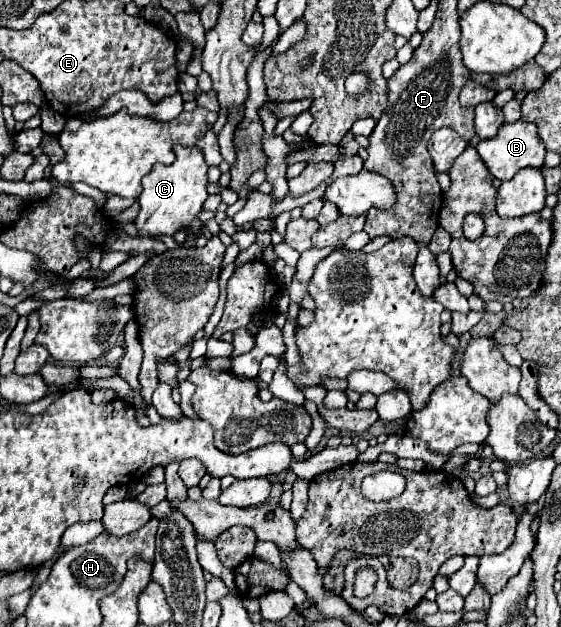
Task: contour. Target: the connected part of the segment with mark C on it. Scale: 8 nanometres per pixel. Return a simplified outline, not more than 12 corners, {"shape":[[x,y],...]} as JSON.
{"shape":[[200,150],[142,178],[140,236],[184,232],[208,198]]}

